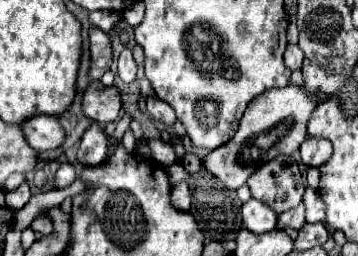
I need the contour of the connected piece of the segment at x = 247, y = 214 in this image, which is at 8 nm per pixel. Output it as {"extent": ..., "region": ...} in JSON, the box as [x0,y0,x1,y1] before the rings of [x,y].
{"extent":[241,199,277,233],"region":[[[249,199],[241,207],[241,215],[243,215],[243,227],[253,233],[267,233],[277,225],[277,215],[271,211],[271,207],[263,205],[257,199]]]}

